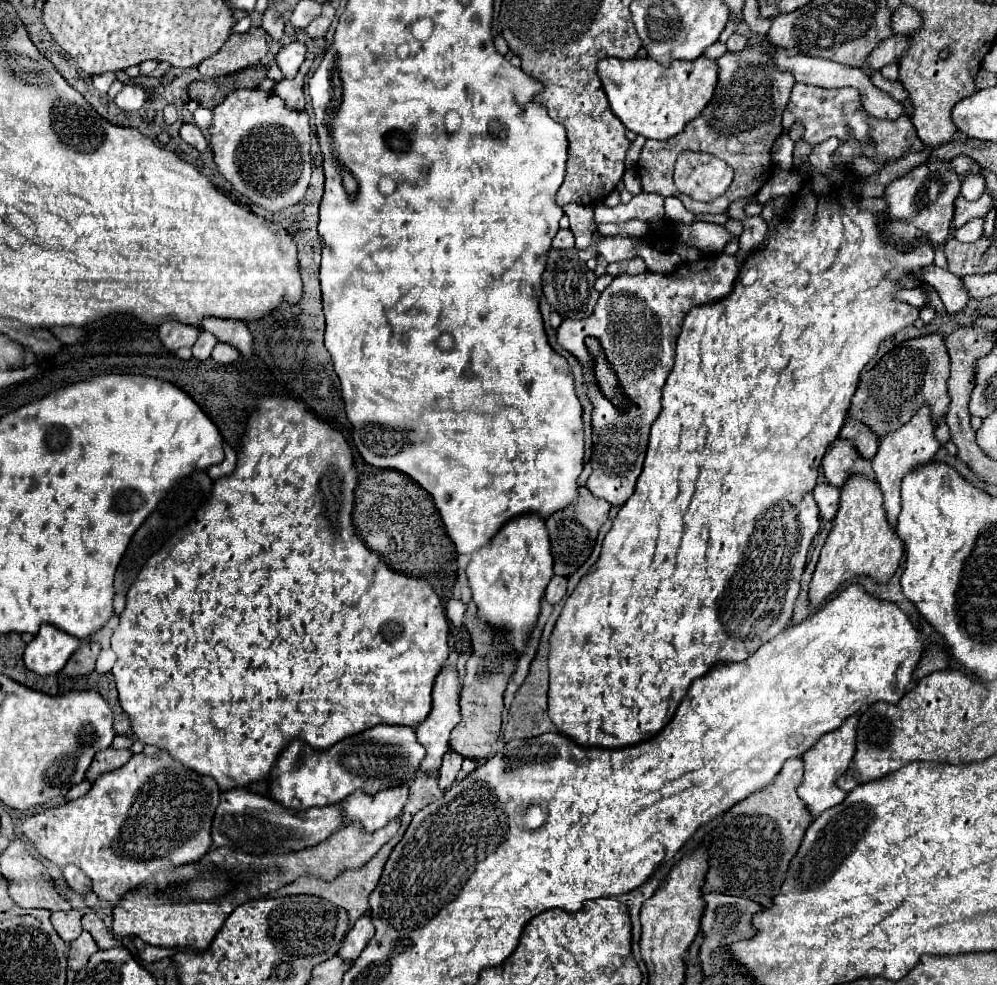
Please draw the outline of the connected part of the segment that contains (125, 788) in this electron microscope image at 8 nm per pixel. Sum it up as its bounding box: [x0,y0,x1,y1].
[21,751,221,905]

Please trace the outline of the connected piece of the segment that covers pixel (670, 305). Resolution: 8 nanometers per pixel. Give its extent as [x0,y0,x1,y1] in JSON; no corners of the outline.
[557,255,739,505]

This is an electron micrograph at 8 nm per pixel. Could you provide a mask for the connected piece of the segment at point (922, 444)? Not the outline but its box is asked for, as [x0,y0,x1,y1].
[871,407,939,527]

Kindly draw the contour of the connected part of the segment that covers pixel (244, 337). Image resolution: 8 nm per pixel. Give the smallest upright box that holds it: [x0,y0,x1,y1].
[203,319,253,357]

